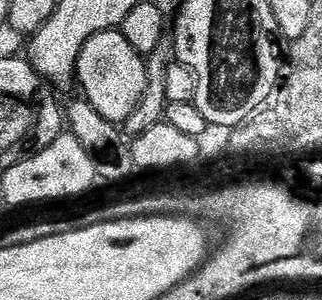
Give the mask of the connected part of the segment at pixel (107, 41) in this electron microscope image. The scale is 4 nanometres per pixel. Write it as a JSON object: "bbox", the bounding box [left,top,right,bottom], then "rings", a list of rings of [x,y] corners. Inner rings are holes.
{"bbox":[77,30,146,125],"rings":[[[121,30],[96,33],[82,47],[78,58],[77,86],[82,86],[81,94],[108,122],[121,125],[140,105],[146,88],[146,59],[125,40]]]}

